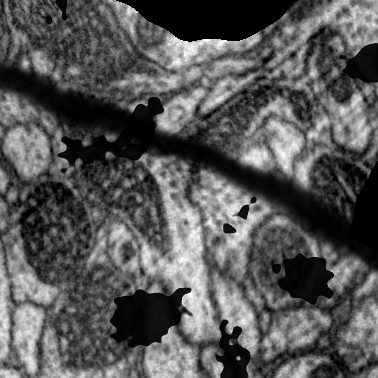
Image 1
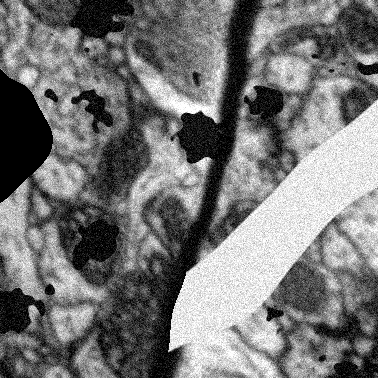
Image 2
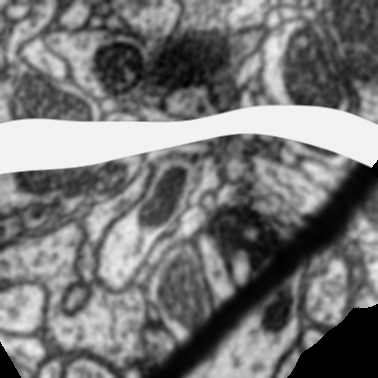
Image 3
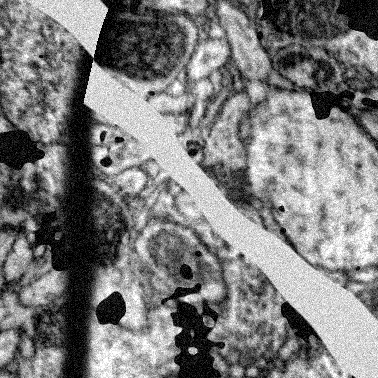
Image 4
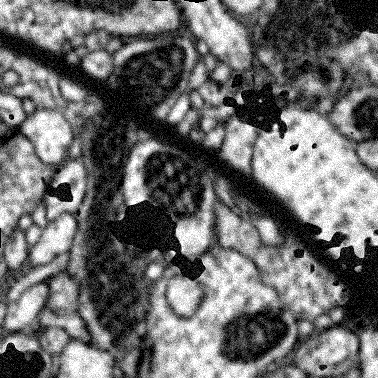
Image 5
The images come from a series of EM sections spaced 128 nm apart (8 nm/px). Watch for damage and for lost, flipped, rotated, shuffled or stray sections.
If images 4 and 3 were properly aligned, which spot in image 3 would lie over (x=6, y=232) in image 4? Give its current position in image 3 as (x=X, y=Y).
(x=74, y=0)

